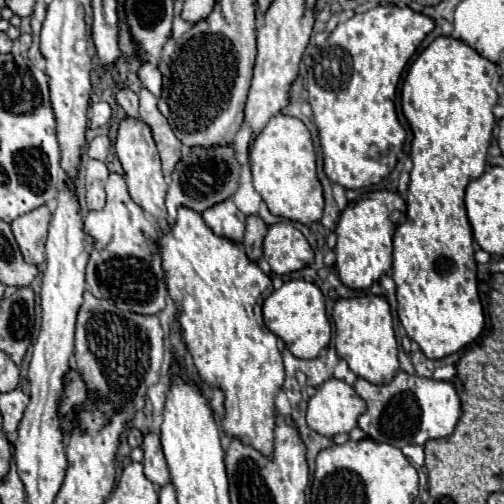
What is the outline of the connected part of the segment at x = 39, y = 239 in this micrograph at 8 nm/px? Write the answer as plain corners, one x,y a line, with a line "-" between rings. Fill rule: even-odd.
39,206
11,222
15,240
29,264
41,266
45,262
45,240
51,212
47,206

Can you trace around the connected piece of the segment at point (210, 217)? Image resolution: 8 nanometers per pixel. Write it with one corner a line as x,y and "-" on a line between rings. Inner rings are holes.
231,200
215,204
213,208
203,212
205,224
221,238
229,238
235,244
243,242
245,232
245,214
237,210

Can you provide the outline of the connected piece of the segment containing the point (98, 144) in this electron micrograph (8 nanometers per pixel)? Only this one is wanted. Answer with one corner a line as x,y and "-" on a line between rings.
99,134
99,136
95,136
95,138
89,142
87,154
89,154
91,158
95,158
95,160
105,160
105,158
109,156
109,150
111,150
111,140
109,140
109,136

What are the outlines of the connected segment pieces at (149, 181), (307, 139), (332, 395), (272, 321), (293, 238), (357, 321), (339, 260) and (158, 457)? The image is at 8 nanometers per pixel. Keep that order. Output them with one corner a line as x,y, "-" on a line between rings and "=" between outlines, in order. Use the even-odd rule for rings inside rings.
125,118
119,124
119,134
115,140
115,150
117,156
123,164
125,170
125,182
129,188
129,194
137,206
141,206
147,214
151,214
157,220
165,220
165,194
167,194
167,184
161,172
161,160
157,154
157,146
151,138
151,130
147,124
135,118
=
275,114
253,138
249,150
253,188
267,204
269,212
301,224
313,224
323,216
323,188
315,172
315,152
311,134
299,118
=
331,378
323,382
307,406
307,424
321,436
349,434
357,426
357,418
365,412
365,402
353,386
=
302,279
289,280
263,302
265,326
279,336
297,358
315,358
331,340
331,324
321,290
=
289,222
267,228
263,238
263,258
275,274
289,274
313,262
313,250
305,236
=
373,294
349,298
349,300
337,300
331,318
335,322
337,356
349,364
351,372
357,378
365,378
371,384
391,382
391,378
399,370
399,360
397,360
397,340
393,334
393,320
387,300
=
375,190
363,194
359,200
349,202
337,222
337,244
335,244
335,268
341,282
351,290
367,290
383,274
391,270
393,234
399,224
407,218
405,200
389,190
=
145,434
143,440
143,450
145,450
145,458
143,458
143,466
145,466
145,476
157,484
157,486
165,486
167,482
171,482
169,478
169,468
161,450
161,442
157,434

